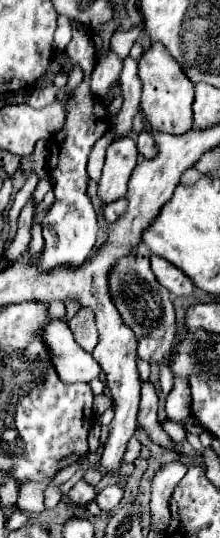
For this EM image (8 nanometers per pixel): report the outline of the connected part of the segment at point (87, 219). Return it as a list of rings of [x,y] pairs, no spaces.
[[[72,22],[72,40],[68,44],[68,58],[72,64],[80,64],[84,68],[84,82],[72,92],[68,98],[68,118],[60,132],[54,134],[50,142],[50,160],[48,160],[48,172],[54,186],[56,202],[50,206],[48,214],[42,220],[44,230],[44,250],[40,252],[36,260],[38,272],[52,272],[54,268],[78,268],[88,260],[88,254],[92,252],[98,236],[98,224],[96,224],[96,210],[86,194],[86,162],[90,156],[90,150],[94,142],[110,128],[106,116],[104,104],[94,98],[88,90],[88,76],[94,68],[94,46],[92,46],[92,30],[78,26]]]

